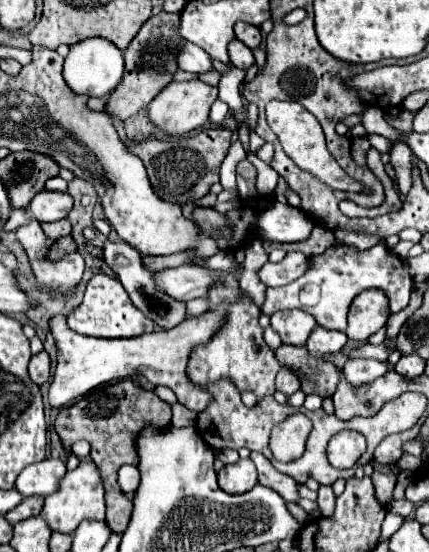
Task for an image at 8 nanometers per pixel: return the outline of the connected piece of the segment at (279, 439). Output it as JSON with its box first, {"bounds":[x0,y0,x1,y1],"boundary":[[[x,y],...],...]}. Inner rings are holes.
{"bounds":[269,413,311,461],"boundary":[[[293,413],[285,421],[273,427],[269,449],[279,461],[295,461],[303,455],[307,437],[311,433],[311,421],[303,413]]]}

